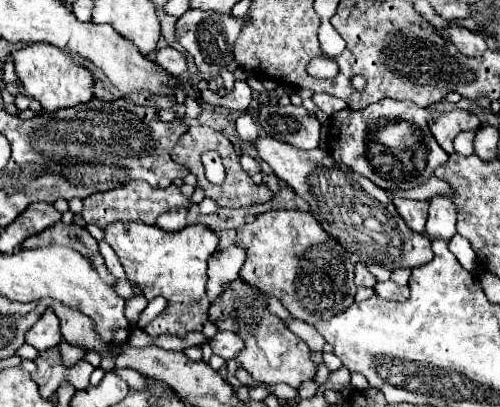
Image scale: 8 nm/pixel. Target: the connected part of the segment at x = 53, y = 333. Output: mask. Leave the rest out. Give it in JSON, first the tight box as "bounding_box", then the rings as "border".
{"bounding_box":[25,309,61,351],"border":[[[47,309],[41,319],[33,325],[33,329],[27,331],[25,341],[33,345],[37,351],[47,351],[61,343],[61,331],[59,331],[59,319],[53,313],[53,309]]]}

